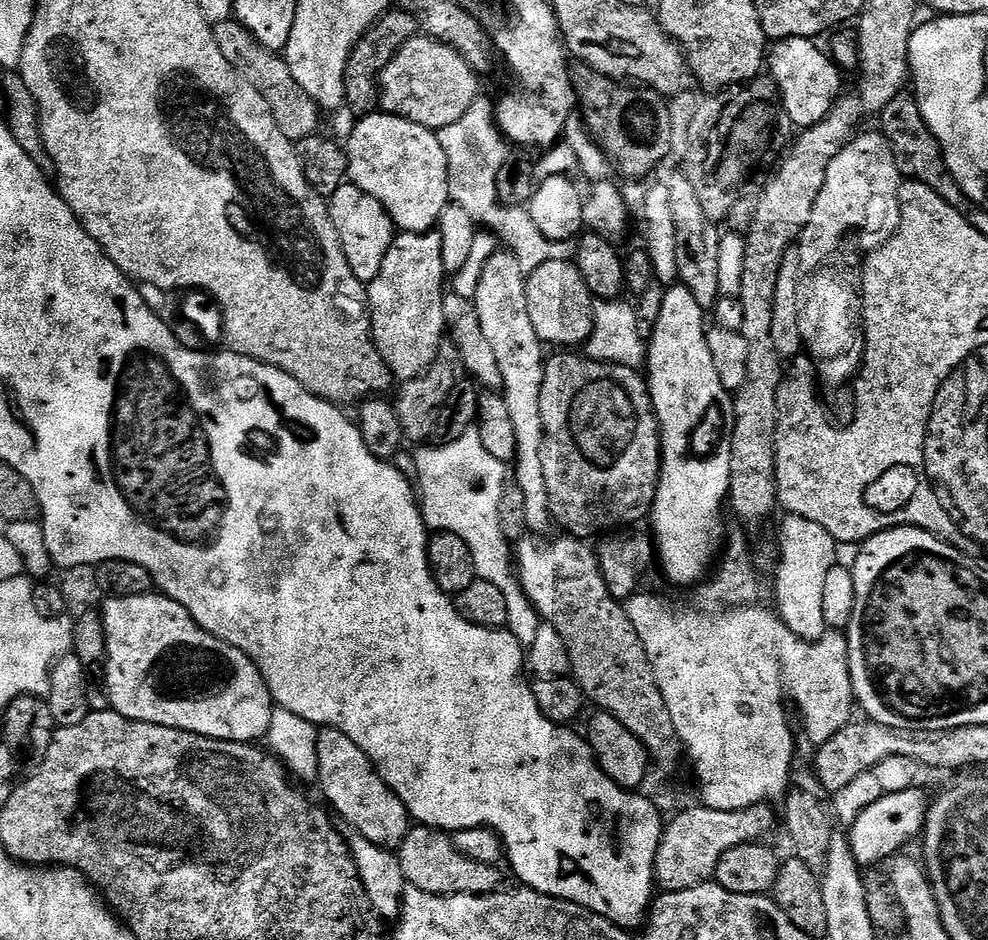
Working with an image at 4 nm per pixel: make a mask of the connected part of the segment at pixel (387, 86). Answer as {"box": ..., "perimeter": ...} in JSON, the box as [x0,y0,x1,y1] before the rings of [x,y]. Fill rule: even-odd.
{"box":[379,34,482,130],"perimeter":[[[418,34],[407,40],[380,72],[379,107],[390,116],[401,116],[410,122],[418,122],[418,126],[439,130],[458,122],[458,118],[474,106],[482,94],[480,81],[481,77],[458,50],[427,34]]]}

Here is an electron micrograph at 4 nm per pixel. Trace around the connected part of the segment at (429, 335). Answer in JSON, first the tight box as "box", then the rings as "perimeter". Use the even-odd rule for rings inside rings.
{"box":[366,231,446,381],"perimeter":[[[439,231],[400,232],[393,239],[390,250],[386,254],[386,262],[382,264],[382,270],[378,270],[378,278],[374,278],[366,285],[368,310],[372,314],[372,337],[378,354],[382,354],[388,369],[397,381],[414,380],[424,375],[424,372],[434,363],[435,356],[440,353],[441,344],[445,343],[444,279],[446,273],[442,262],[442,238]]]}

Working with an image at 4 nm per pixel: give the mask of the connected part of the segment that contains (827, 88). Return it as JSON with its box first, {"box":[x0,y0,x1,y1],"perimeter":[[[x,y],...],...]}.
{"box":[770,39,842,130],"perimeter":[[[782,39],[775,41],[770,50],[773,77],[784,95],[784,105],[793,125],[800,130],[813,128],[822,121],[842,94],[839,65],[815,44],[813,39]]]}

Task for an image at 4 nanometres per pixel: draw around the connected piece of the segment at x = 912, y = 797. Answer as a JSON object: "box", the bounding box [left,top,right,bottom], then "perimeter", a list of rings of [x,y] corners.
{"box":[848,786,930,870],"perimeter":[[[917,786],[905,792],[890,792],[884,794],[872,805],[863,809],[856,815],[850,825],[852,834],[848,836],[852,846],[854,858],[860,864],[861,869],[872,870],[875,864],[891,861],[915,836],[923,833],[930,811],[930,796]]]}

